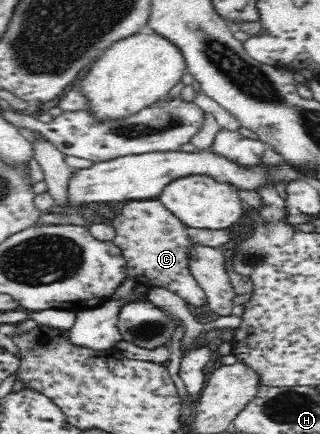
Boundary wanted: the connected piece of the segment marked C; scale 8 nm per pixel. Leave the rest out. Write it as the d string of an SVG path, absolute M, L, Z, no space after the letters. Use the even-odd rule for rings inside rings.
M158 199L129 200L111 219L116 236L112 240L127 260L127 275L141 286L165 287L187 304L201 306L207 301L203 288L188 268L188 251L193 245L186 225Z

